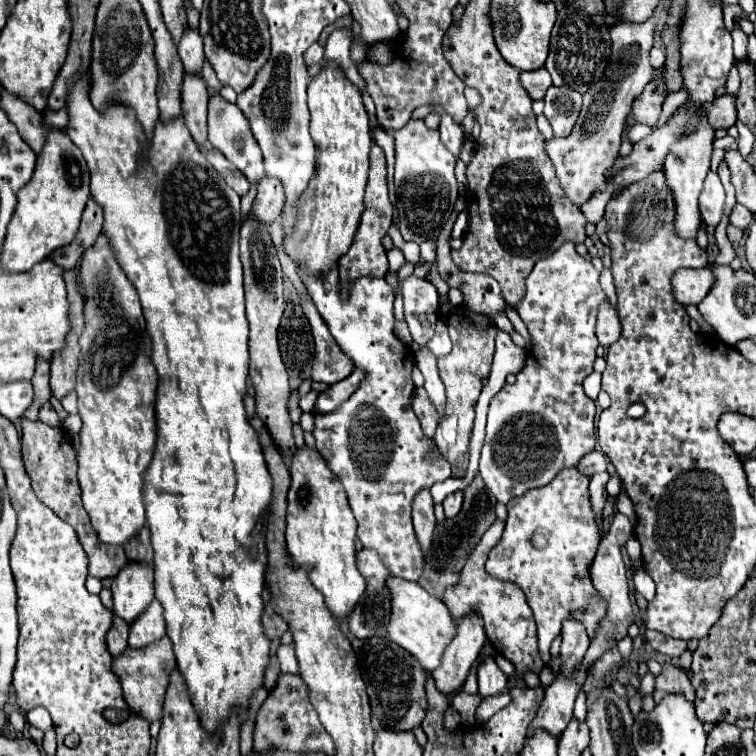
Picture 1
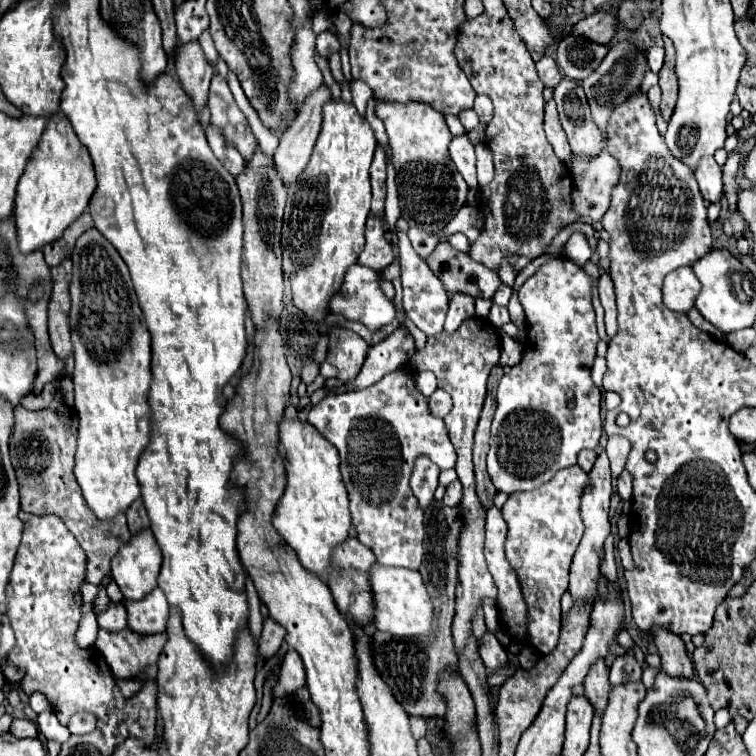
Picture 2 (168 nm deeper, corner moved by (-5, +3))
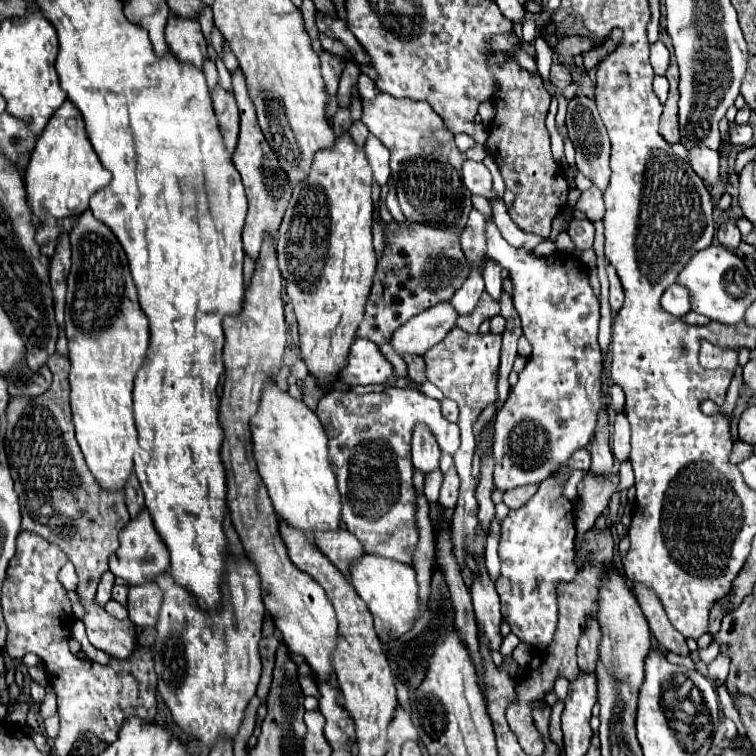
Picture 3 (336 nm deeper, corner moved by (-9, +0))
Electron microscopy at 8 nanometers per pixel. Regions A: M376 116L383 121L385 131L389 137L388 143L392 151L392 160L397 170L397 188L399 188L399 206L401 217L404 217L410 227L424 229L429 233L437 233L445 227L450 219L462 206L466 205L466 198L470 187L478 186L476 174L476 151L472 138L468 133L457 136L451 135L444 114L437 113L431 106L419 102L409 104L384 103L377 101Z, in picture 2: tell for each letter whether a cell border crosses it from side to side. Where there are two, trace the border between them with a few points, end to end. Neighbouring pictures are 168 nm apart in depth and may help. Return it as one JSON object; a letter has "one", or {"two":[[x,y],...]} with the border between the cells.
{"A":{"two":[[454,137],[447,146],[449,156],[469,187]]}}

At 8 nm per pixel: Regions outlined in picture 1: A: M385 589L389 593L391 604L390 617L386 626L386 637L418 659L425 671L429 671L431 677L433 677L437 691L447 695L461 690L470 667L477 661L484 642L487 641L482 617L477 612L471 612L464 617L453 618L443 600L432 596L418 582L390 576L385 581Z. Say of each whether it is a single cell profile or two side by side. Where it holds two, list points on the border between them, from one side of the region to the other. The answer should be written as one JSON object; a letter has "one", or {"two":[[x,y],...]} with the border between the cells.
{"A":{"two":[[454,618],[454,634],[444,647],[439,664],[429,672]]}}

